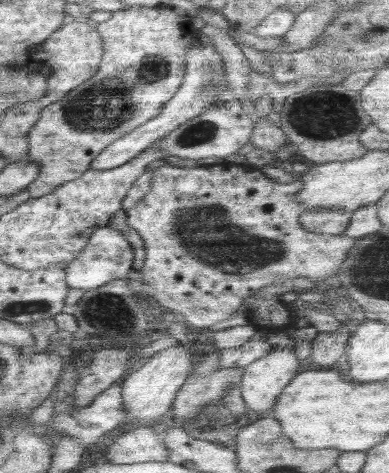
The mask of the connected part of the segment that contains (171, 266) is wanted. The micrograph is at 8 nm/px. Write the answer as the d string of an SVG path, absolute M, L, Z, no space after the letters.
M224 162L200 167L164 165L153 171L151 190L126 212L126 224L133 228L146 250L141 274L143 281L130 280L134 294L144 294L157 302L157 309L169 308L186 322L192 334L230 319L236 310L259 289L305 277L335 282L339 266L355 239L341 235L313 234L303 230L299 218L304 212L295 194L303 188L301 180L279 184L251 165Z

